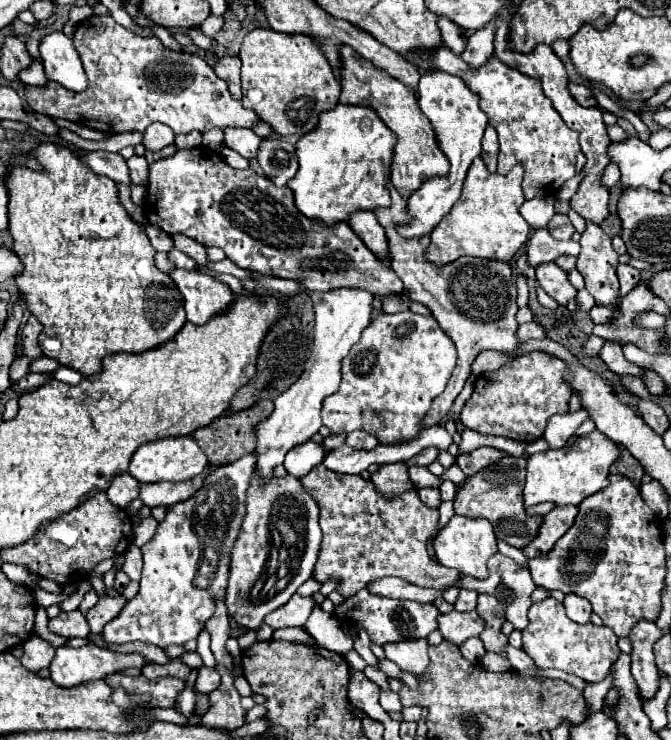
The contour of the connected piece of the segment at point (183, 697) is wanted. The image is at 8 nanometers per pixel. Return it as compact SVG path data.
M192 669L191 674L189 674L188 679L186 680L186 686L183 692L179 694L179 698L177 698L177 704L175 704L175 710L179 712L179 714L183 714L187 720L191 720L193 718L193 710L195 710L195 702L197 702L197 694L195 694L195 680L197 679L197 670Z

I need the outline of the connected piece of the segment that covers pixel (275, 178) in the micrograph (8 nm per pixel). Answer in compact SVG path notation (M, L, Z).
M281 138L263 140L259 146L257 162L265 176L277 186L285 186L297 174L295 146Z

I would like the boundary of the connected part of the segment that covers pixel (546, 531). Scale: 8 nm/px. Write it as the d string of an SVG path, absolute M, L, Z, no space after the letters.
M577 506L553 508L551 512L547 512L543 516L537 538L531 544L527 544L525 548L521 548L521 552L527 558L537 558L537 556L547 554L555 546L555 542L571 528L575 516L577 516Z

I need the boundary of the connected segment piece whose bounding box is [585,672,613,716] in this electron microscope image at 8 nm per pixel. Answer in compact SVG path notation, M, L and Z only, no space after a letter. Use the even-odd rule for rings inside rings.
M609 672L607 678L605 678L603 682L587 684L587 688L585 688L585 698L587 698L585 702L589 704L589 712L587 712L587 716L591 716L591 714L595 714L595 712L601 710L601 706L603 706L603 698L605 698L607 690L611 688L611 684L613 684L613 672Z

